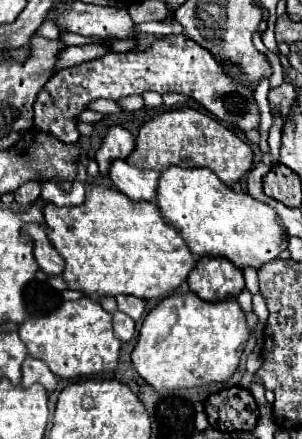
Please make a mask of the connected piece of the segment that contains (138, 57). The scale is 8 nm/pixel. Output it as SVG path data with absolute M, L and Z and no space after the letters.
M165 36L155 40L143 52L109 52L103 58L83 62L79 66L59 70L47 84L45 90L37 96L35 102L35 128L43 132L51 132L63 142L77 142L79 130L77 120L79 114L97 98L119 100L131 94L141 96L143 92L179 92L185 94L199 104L203 104L213 116L223 122L229 122L241 130L253 130L259 126L259 108L255 104L253 92L237 84L235 78L227 76L223 66L205 52L203 46L193 42L187 36Z

